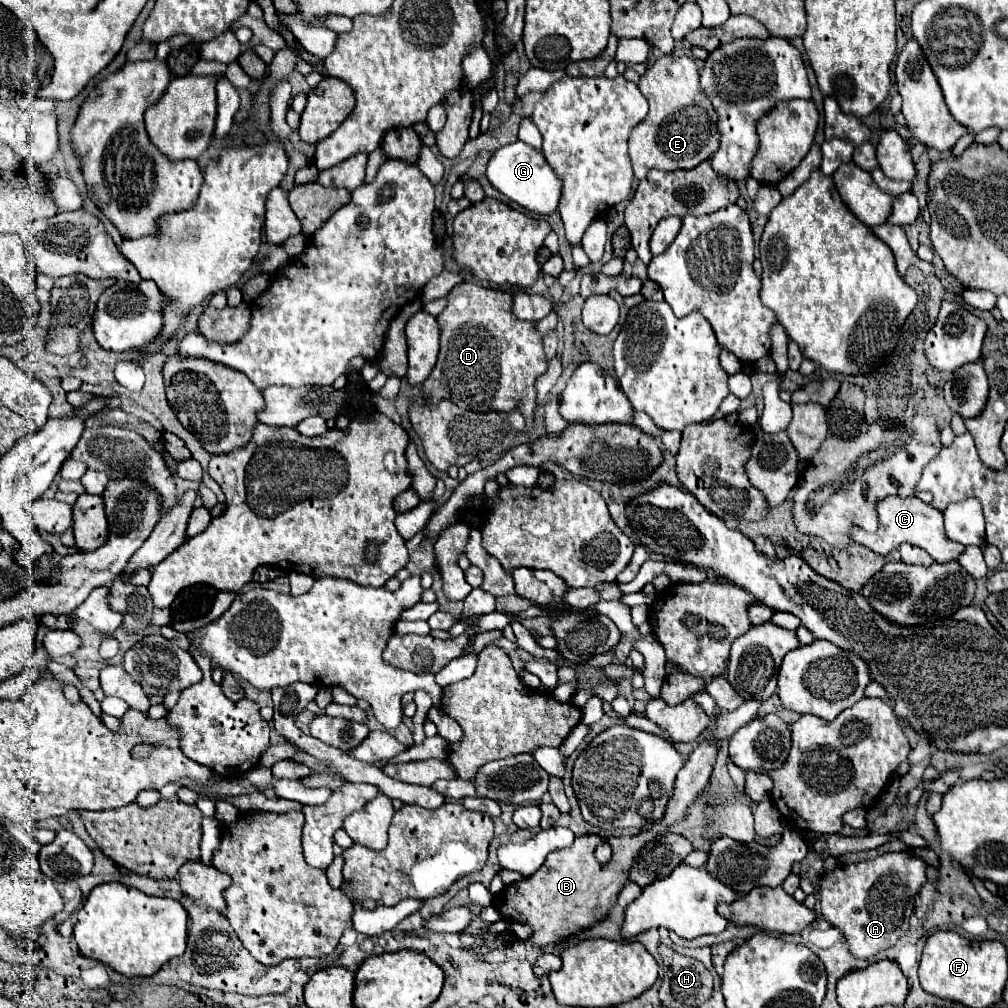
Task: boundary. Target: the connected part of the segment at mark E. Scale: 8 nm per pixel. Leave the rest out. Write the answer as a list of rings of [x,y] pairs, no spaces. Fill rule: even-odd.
[[[674,55],[658,59],[640,77],[638,87],[648,99],[650,111],[628,139],[636,179],[644,179],[650,169],[694,169],[698,163],[706,161],[714,149],[718,149],[716,113],[706,95],[700,91],[698,77],[700,75],[692,57]]]

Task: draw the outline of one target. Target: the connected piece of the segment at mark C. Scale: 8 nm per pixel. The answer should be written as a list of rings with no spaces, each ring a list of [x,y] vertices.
[[[916,495],[912,497],[886,497],[882,501],[876,501],[876,513],[878,513],[878,531],[868,533],[862,527],[854,525],[850,529],[850,539],[854,543],[860,543],[868,549],[872,549],[878,555],[888,555],[892,549],[896,549],[902,543],[910,543],[916,547],[922,547],[924,551],[928,551],[934,561],[938,563],[946,563],[950,559],[956,559],[965,549],[965,546],[950,541],[942,529],[942,513],[932,505],[932,503],[924,503],[922,499],[918,499]]]

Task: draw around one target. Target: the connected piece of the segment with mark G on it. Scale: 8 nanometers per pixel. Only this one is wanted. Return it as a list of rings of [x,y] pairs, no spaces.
[[[516,141],[512,145],[504,145],[500,147],[492,159],[488,161],[488,181],[508,199],[516,201],[518,205],[526,207],[528,211],[534,213],[542,213],[548,215],[552,211],[558,209],[558,201],[560,201],[560,189],[562,189],[562,181],[558,181],[558,177],[552,173],[550,165],[546,163],[544,155],[528,145],[524,145],[522,141]]]

